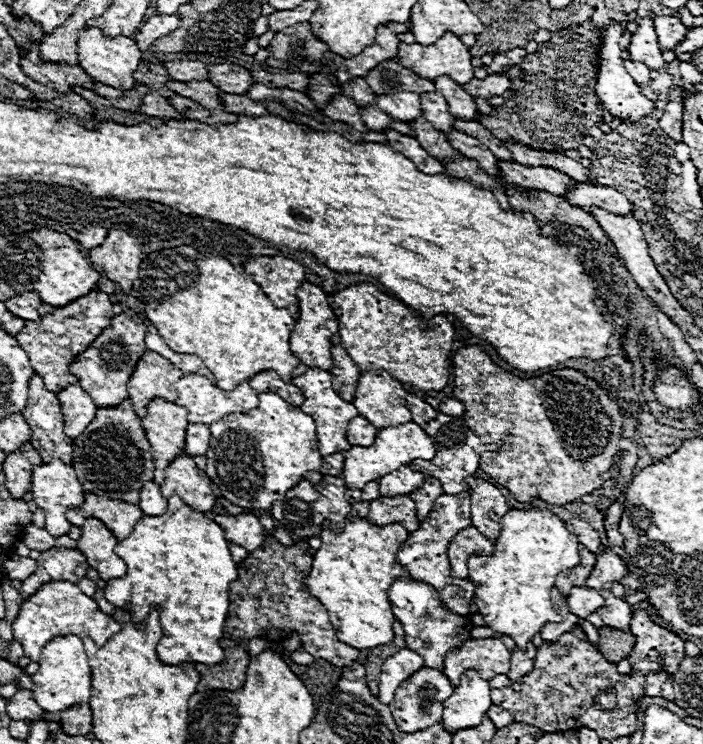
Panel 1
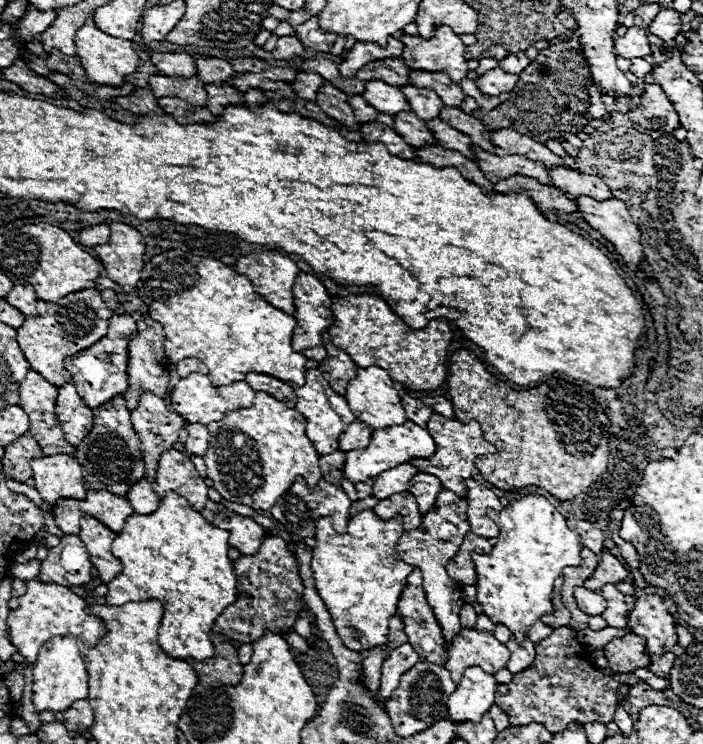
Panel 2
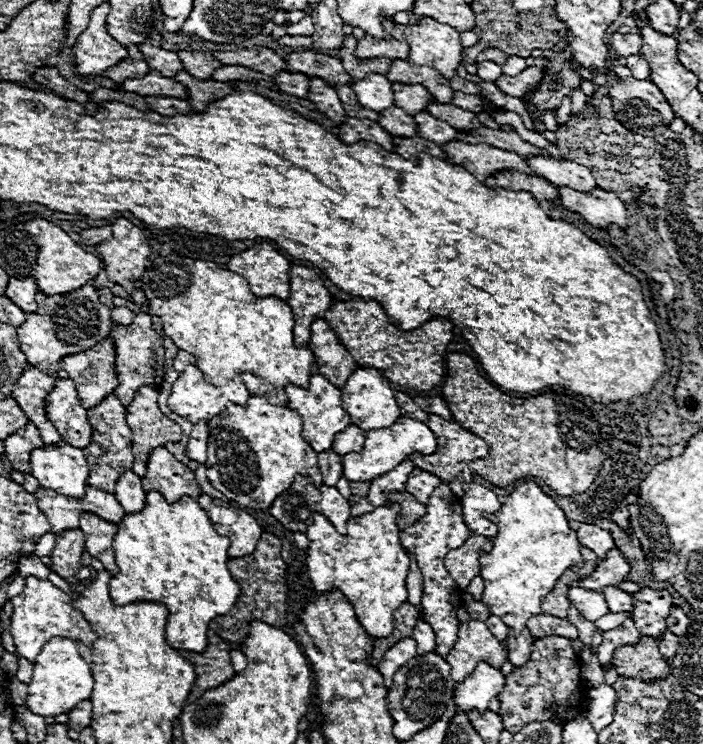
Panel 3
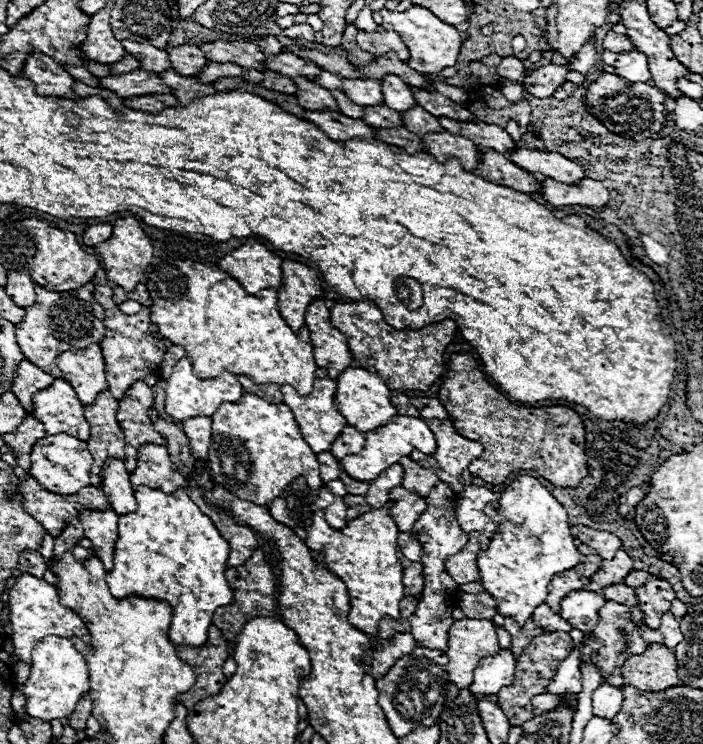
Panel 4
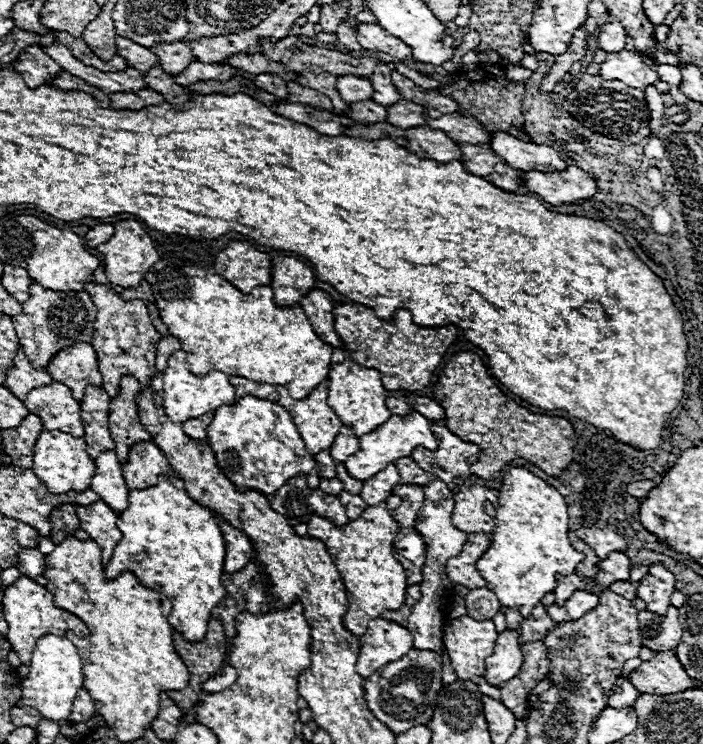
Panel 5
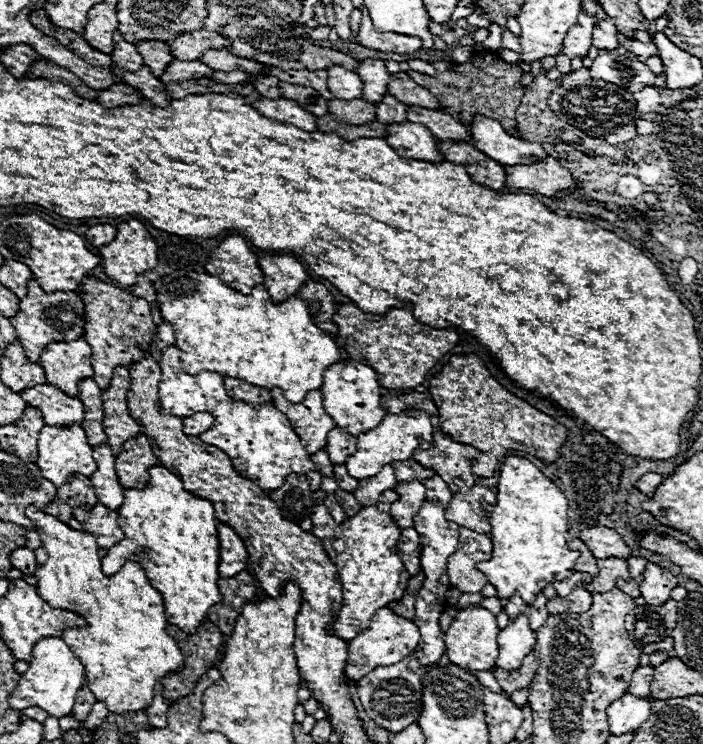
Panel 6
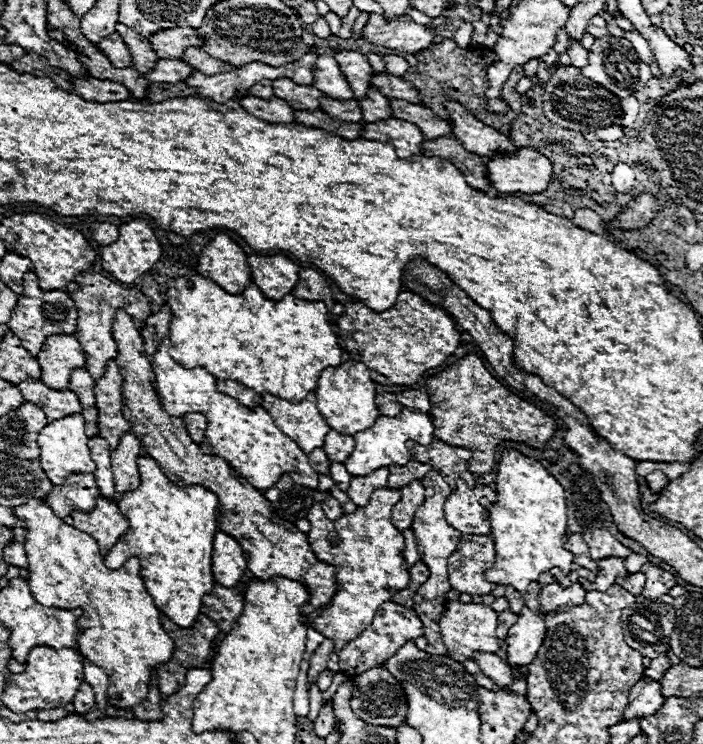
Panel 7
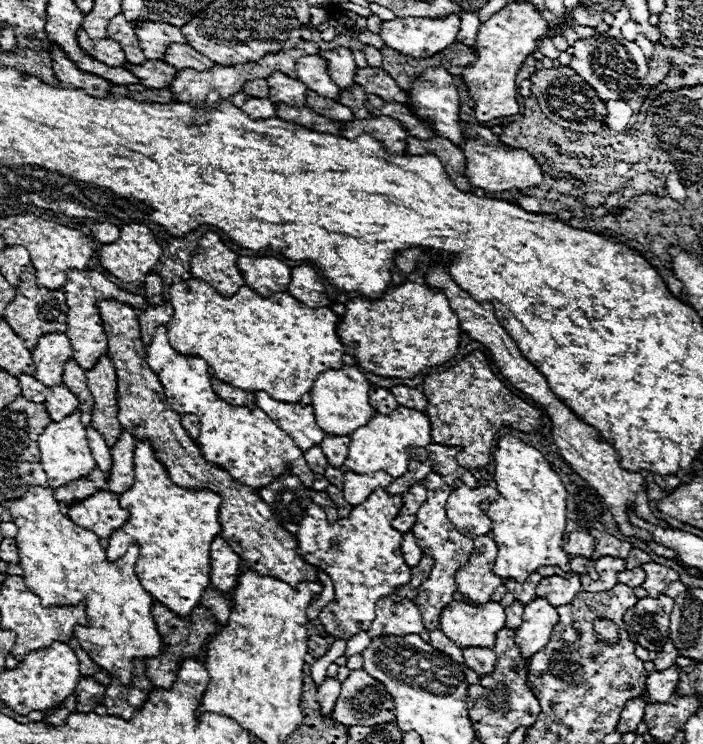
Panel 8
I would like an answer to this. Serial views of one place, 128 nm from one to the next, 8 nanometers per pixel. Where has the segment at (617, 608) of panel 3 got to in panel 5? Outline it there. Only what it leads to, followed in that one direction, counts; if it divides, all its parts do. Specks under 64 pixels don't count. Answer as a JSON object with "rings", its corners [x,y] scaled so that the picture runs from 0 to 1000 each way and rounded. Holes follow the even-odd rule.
{"rings":[[[876,782],[876,785],[871,785],[871,790],[865,790],[865,793],[888,801],[888,804],[893,804],[893,806],[902,806],[902,804],[905,804],[905,785],[896,785],[896,782]]]}

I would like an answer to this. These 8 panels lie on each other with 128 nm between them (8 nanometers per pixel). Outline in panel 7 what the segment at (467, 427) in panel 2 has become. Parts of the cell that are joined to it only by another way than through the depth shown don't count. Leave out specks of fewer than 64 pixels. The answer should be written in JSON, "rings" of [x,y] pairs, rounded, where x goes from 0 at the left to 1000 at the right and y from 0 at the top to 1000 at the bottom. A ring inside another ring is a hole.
{"rings":[[[583,591],[580,602],[583,602],[589,618],[595,618],[600,624],[612,624],[615,632],[626,634],[643,659],[649,659],[651,642],[657,642],[666,653],[677,651],[671,634],[666,632],[666,624],[663,624],[669,616],[666,602],[643,602],[640,597],[632,597],[629,591],[615,591],[615,597],[609,597],[609,599],[600,599],[600,597],[592,597],[589,591]]]}

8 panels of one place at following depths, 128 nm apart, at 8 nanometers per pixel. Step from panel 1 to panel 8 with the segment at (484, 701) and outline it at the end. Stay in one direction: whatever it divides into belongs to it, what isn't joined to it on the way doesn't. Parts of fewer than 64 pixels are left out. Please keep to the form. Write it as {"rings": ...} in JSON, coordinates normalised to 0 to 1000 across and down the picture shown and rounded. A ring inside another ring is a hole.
{"rings":[[[762,804],[745,815],[745,836],[734,847],[734,868],[748,887],[780,866],[791,836],[794,823],[774,804]]]}

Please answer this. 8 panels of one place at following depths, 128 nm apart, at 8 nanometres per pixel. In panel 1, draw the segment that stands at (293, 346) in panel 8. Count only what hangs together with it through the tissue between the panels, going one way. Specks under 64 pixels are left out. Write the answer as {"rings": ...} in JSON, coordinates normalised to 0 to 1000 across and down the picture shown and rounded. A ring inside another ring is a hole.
{"rings":[[[265,328],[216,339],[202,349],[185,395],[199,406],[208,406],[205,422],[236,457],[239,468],[256,476],[284,478],[316,524],[330,524],[339,516],[353,513],[353,505],[364,505],[364,500],[376,497],[393,497],[401,511],[415,511],[413,503],[427,489],[413,473],[413,446],[418,444],[418,427],[413,419],[407,414],[393,414],[353,368],[339,366],[316,344],[287,341]]]}

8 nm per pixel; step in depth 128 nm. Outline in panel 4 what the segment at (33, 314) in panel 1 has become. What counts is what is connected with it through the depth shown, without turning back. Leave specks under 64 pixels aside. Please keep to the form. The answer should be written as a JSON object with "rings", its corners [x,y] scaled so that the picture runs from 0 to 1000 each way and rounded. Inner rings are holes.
{"rings":[[[11,366],[9,392],[23,409],[28,409],[28,414],[40,414],[48,409],[48,403],[51,403],[48,387],[51,387],[51,382],[40,371],[40,366]]]}

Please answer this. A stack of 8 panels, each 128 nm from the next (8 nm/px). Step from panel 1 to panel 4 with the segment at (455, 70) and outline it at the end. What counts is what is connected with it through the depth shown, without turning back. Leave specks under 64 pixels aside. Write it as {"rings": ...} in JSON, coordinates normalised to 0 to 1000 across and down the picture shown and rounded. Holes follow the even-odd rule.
{"rings":[[[583,8],[578,16],[552,16],[546,11],[546,13],[541,13],[541,22],[543,22],[543,35],[549,40],[558,40],[566,48],[572,48],[575,59],[580,62],[580,67],[583,67],[580,89],[586,94],[600,97],[600,99],[620,99],[620,97],[629,97],[632,91],[649,86],[651,70],[657,62],[657,48],[651,46],[651,40],[646,35],[632,32],[612,13],[597,11],[597,8]]]}

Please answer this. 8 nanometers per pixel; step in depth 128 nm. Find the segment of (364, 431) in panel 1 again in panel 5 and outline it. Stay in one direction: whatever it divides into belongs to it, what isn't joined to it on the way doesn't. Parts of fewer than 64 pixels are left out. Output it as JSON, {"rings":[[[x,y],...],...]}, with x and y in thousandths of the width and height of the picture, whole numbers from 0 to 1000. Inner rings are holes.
{"rings":[[[484,575],[484,581],[481,581],[481,586],[475,589],[475,597],[469,599],[469,610],[472,610],[472,616],[478,618],[478,621],[489,621],[495,613],[501,613],[504,608],[509,608],[512,605],[512,591],[509,591],[509,586],[498,578],[498,575]]]}

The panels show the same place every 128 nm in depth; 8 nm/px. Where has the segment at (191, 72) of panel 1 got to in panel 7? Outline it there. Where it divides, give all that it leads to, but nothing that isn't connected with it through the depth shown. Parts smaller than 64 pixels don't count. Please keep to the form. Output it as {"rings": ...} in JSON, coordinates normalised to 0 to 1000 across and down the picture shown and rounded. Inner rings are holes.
{"rings":[[[162,43],[159,48],[154,48],[154,54],[145,54],[142,67],[159,81],[159,86],[165,86],[165,91],[182,91],[188,89],[188,75],[182,62],[176,59],[176,54],[171,51],[168,43]]]}

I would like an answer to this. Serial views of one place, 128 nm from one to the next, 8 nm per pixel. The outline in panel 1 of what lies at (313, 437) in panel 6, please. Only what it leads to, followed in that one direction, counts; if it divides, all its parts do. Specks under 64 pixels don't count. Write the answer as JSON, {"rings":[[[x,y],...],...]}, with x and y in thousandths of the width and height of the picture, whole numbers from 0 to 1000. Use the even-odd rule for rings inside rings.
{"rings":[[[438,495],[430,505],[415,511],[418,519],[424,519],[435,538],[427,546],[430,554],[438,554],[447,565],[450,565],[450,586],[452,586],[452,597],[455,597],[455,610],[467,613],[472,608],[492,608],[498,602],[495,591],[492,591],[492,578],[495,578],[495,567],[509,559],[509,551],[504,548],[504,543],[486,538],[475,524],[472,524],[472,503],[455,495]]]}

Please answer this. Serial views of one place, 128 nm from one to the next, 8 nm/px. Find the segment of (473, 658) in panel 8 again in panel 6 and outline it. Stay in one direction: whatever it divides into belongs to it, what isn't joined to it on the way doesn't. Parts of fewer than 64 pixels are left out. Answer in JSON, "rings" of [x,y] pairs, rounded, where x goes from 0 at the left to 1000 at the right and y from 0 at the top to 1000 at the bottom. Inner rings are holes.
{"rings":[[[754,876],[754,879],[745,884],[743,898],[728,901],[728,903],[717,903],[717,901],[711,901],[711,898],[700,898],[700,906],[703,906],[706,914],[714,919],[714,927],[717,927],[720,933],[728,933],[731,927],[751,925],[754,917],[760,914],[760,909],[762,909],[762,901],[765,901],[765,890],[762,890],[760,876]]]}

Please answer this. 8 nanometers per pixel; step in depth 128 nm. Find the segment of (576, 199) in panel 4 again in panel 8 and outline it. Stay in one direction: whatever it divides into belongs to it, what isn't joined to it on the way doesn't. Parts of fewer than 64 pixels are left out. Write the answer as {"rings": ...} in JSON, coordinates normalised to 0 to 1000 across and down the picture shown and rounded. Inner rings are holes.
{"rings":[[[657,164],[657,175],[663,177],[663,191],[654,194],[654,199],[663,207],[663,237],[677,253],[686,253],[691,258],[717,258],[717,255],[748,255],[757,250],[765,250],[771,242],[771,226],[748,202],[723,199],[711,191],[711,185],[688,169],[674,169],[666,164]]]}

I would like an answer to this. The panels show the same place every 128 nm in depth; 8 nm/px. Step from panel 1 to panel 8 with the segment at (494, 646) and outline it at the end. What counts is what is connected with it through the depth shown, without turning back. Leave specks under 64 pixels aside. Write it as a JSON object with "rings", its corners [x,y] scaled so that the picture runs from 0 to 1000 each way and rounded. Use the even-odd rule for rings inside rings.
{"rings":[[[643,806],[626,825],[629,849],[651,871],[703,871],[706,849],[717,844],[720,825],[708,809],[666,815]]]}

